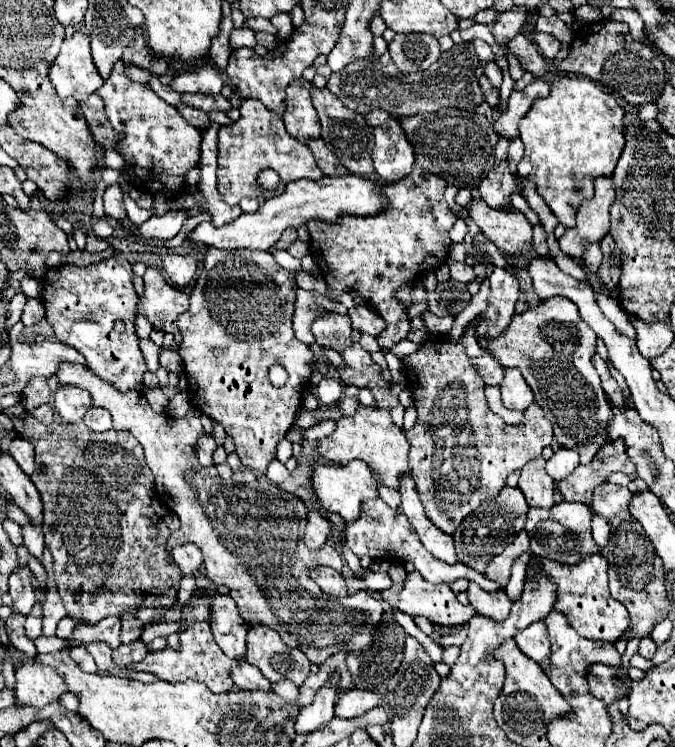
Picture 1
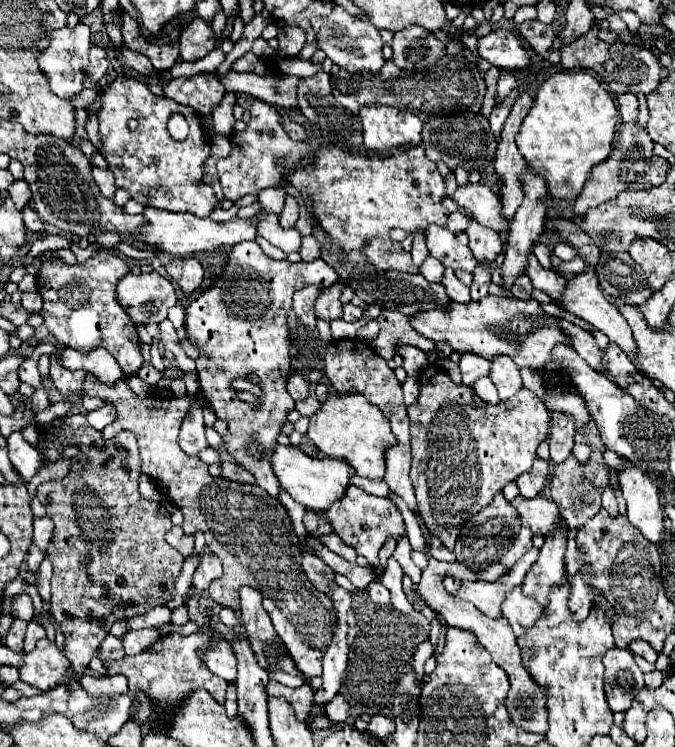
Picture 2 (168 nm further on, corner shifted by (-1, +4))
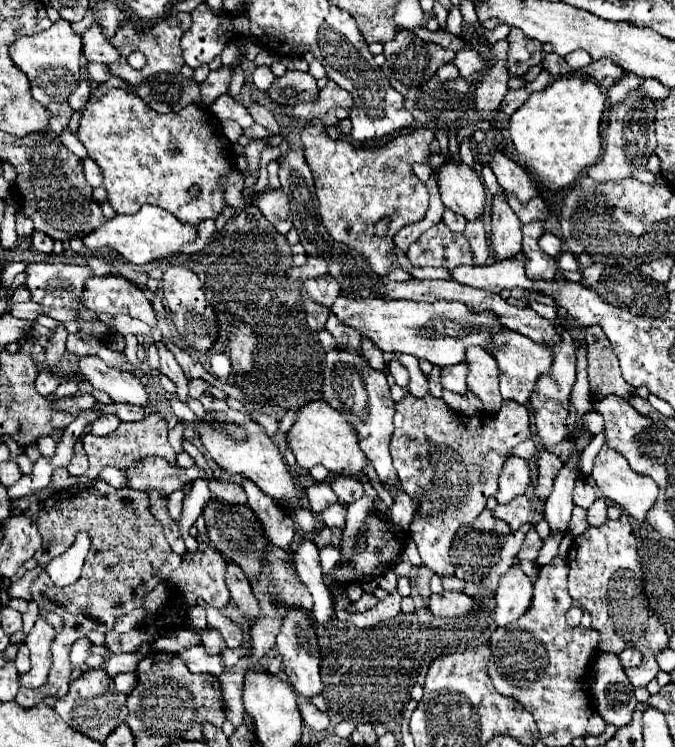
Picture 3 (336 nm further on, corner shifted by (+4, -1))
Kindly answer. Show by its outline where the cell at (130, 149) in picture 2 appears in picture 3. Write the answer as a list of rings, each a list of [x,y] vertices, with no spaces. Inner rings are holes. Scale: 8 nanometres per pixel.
[[[107,90],[95,104],[85,106],[75,136],[87,148],[89,156],[101,166],[105,176],[103,188],[107,190],[107,200],[119,214],[131,214],[137,212],[143,204],[151,204],[169,210],[179,222],[197,226],[207,218],[217,220],[227,206],[223,198],[223,178],[229,176],[235,168],[233,148],[223,134],[219,118],[215,118],[215,114],[205,106],[189,104],[173,114],[157,114],[127,90]],[[191,188],[199,188],[199,194],[191,196]]]

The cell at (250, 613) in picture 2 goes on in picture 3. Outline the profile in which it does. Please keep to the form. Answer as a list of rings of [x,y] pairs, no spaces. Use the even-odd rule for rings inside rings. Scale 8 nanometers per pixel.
[[[225,558],[225,562],[227,562],[225,582],[227,582],[227,588],[231,592],[231,600],[237,604],[239,610],[257,610],[259,602],[255,600],[255,596],[251,592],[251,586],[249,586],[245,572],[237,564],[233,564],[231,560]]]

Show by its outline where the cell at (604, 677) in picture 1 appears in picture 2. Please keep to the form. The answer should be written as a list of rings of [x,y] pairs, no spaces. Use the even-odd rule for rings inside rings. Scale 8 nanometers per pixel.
[[[610,649],[604,657],[604,689],[612,711],[628,711],[636,693],[644,687],[644,675],[634,663],[630,651]]]

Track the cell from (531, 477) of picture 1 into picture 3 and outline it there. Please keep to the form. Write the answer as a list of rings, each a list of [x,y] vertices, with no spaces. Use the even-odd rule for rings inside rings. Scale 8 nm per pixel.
[[[509,458],[499,474],[499,492],[497,492],[497,502],[507,504],[515,496],[525,494],[525,490],[531,486],[531,472],[529,466],[523,458]]]

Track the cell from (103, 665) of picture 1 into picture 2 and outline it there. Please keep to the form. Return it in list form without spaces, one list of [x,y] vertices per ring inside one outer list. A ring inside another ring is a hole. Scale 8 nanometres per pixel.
[[[200,627],[196,633],[188,635],[188,637],[180,637],[180,635],[164,635],[160,637],[150,649],[138,653],[138,655],[126,655],[118,661],[104,661],[104,667],[108,671],[108,675],[124,675],[128,679],[130,685],[130,693],[134,697],[136,691],[146,691],[148,697],[154,697],[154,701],[162,701],[162,705],[178,705],[178,701],[182,701],[182,697],[186,697],[186,693],[190,693],[190,689],[206,689],[212,693],[212,697],[216,701],[224,701],[226,695],[226,685],[228,681],[222,681],[220,677],[216,677],[214,673],[208,671],[208,667],[204,665],[204,661],[200,659],[200,651],[216,641],[222,641],[222,635],[218,635],[216,631],[212,631],[210,627]]]

